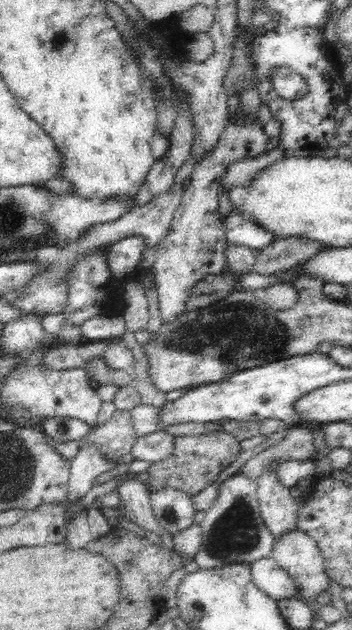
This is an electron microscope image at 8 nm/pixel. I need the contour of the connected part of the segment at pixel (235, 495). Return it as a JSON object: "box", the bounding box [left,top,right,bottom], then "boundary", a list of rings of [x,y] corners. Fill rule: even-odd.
{"box":[193,472,275,569],"boundary":[[[237,472],[219,486],[219,493],[201,520],[202,540],[199,552],[193,557],[198,569],[216,568],[223,564],[250,563],[271,556],[275,541],[260,515],[257,481]]]}

